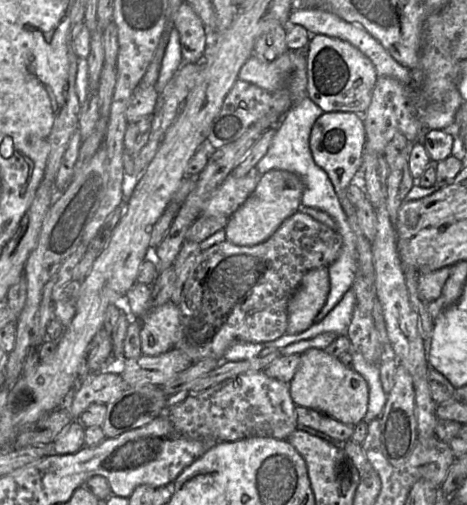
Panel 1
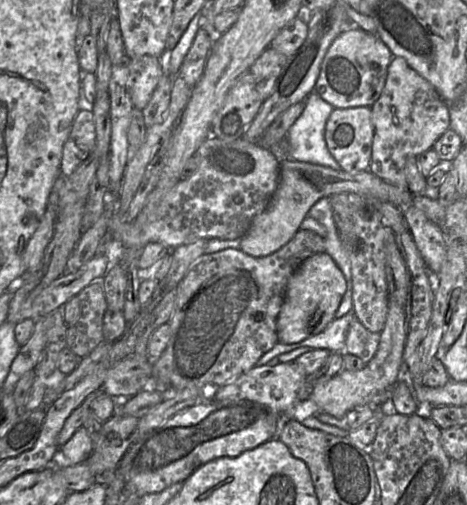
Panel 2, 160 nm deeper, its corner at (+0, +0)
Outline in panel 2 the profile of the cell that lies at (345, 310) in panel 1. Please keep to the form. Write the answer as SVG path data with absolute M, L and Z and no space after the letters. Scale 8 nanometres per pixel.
M351 311L341 318L335 318L322 332L315 336L292 344L277 342L274 347L271 348L272 352L266 355L256 366L268 364L274 357L301 347L326 349L330 352L337 352L343 355L346 353L346 334L353 318L354 313Z

